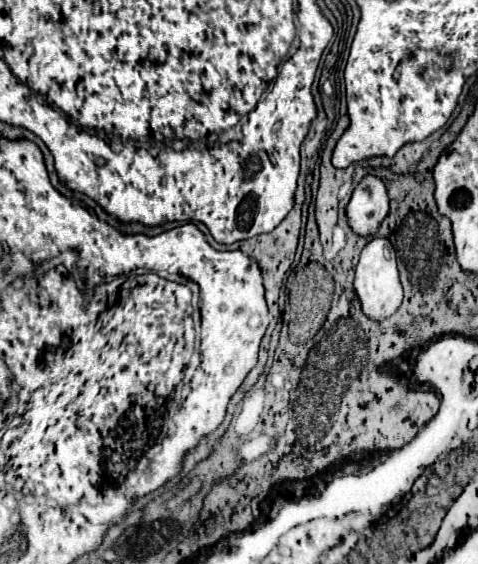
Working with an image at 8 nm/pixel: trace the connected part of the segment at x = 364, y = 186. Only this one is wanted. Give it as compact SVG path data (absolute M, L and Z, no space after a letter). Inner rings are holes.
M365 175L355 187L347 205L349 225L359 235L371 235L389 211L389 195L385 183L375 175Z

